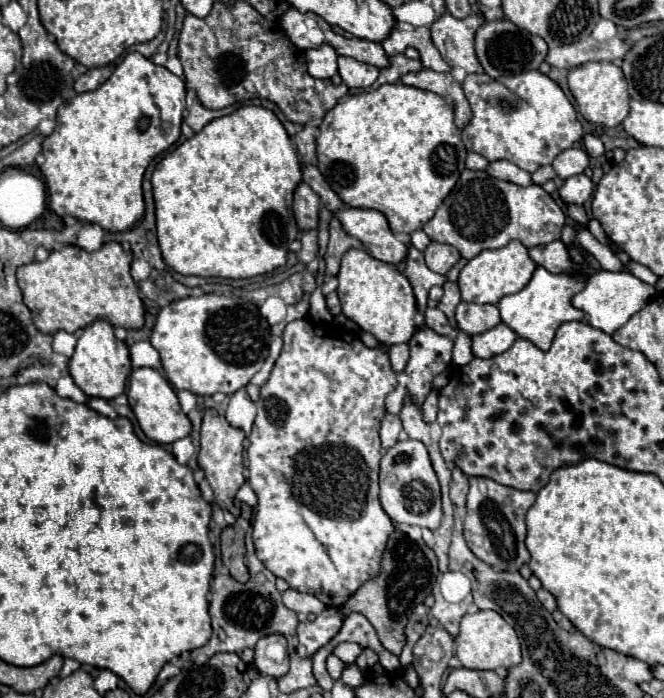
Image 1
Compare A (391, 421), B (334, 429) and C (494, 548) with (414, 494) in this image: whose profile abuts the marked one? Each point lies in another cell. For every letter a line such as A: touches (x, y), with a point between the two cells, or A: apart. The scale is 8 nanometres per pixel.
A: touches (391, 446)
B: touches (379, 491)
C: apart

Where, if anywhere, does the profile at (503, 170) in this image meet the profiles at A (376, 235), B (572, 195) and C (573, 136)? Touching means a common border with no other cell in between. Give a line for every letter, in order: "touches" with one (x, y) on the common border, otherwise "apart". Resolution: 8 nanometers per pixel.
A: apart
B: apart
C: touches (512, 162)

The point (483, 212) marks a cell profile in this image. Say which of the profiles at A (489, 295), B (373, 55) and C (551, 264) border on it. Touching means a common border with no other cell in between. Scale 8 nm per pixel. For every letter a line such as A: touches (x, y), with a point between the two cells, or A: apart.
A: touches (501, 247)
B: apart
C: touches (544, 243)

